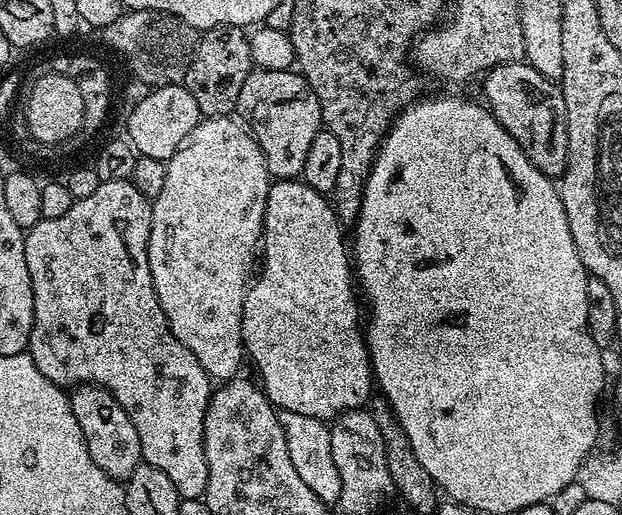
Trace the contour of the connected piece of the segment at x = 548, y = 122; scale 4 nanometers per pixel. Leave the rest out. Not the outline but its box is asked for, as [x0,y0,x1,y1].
[482,60,568,178]

